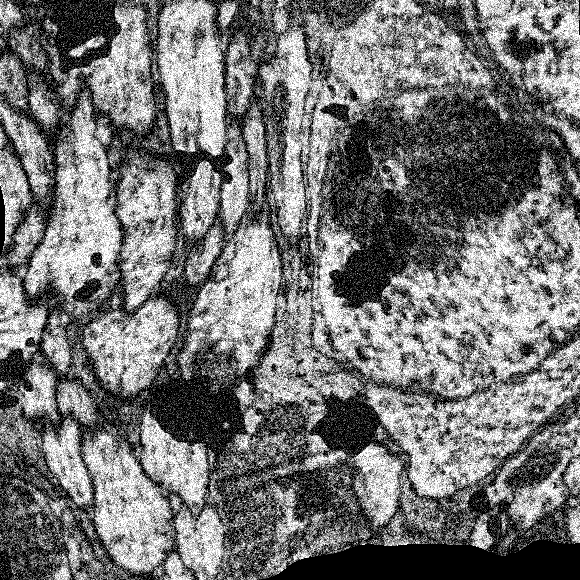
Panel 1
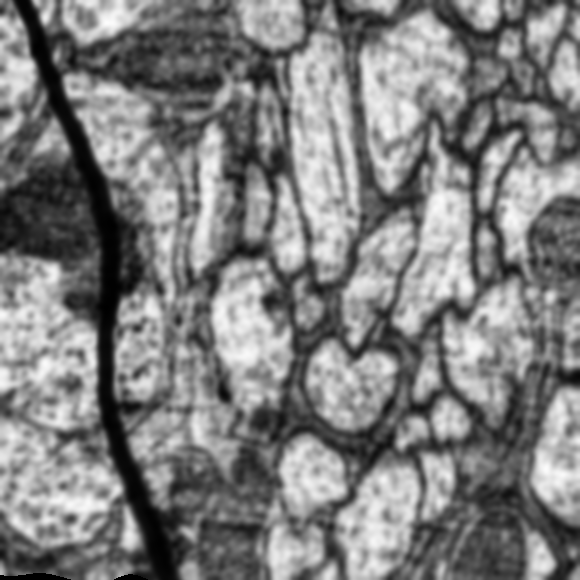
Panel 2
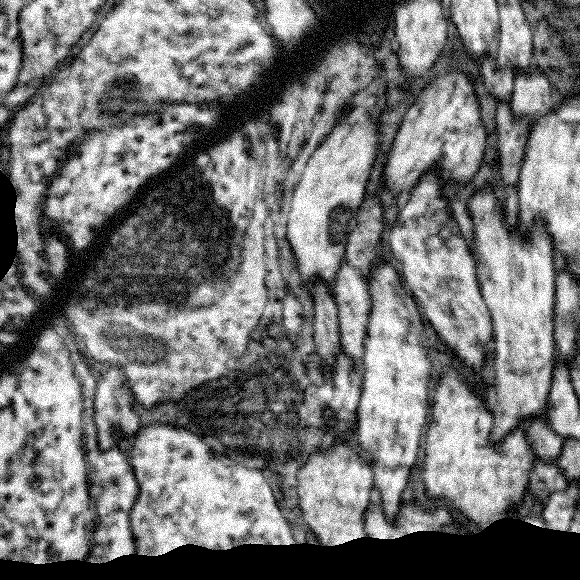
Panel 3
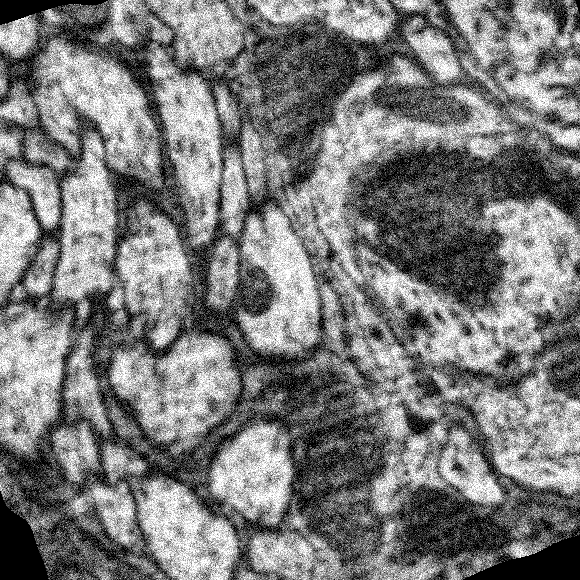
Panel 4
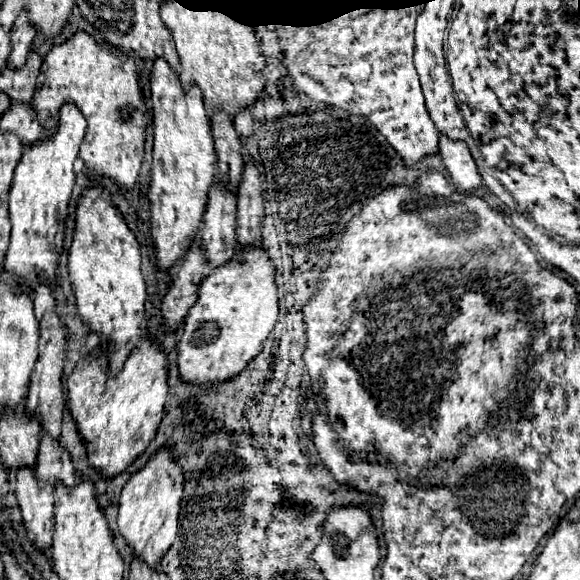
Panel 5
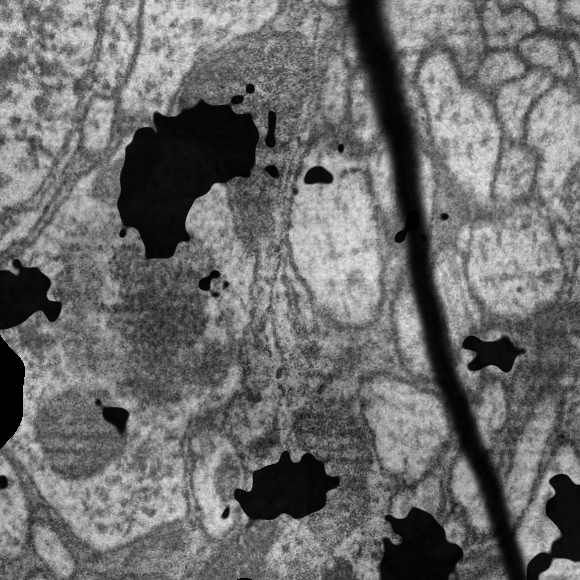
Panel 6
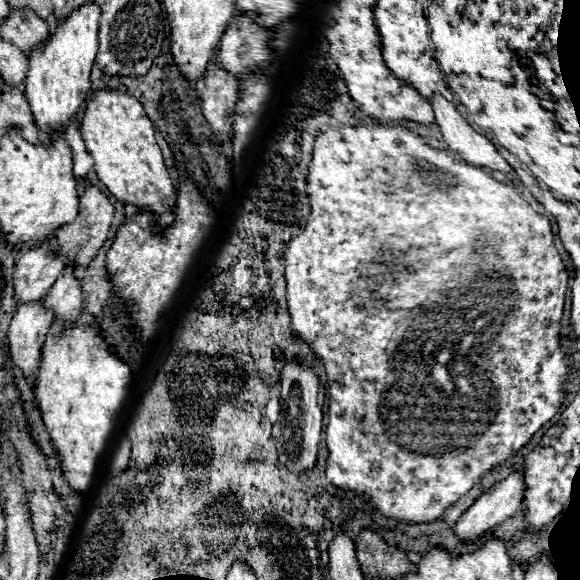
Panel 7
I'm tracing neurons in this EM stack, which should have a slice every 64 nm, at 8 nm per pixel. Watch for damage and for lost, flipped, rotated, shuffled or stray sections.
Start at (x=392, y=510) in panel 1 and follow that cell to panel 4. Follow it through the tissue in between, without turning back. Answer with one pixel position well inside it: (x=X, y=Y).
(x=464, y=463)

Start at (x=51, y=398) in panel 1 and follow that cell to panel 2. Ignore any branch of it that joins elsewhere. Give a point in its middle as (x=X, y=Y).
(x=450, y=418)

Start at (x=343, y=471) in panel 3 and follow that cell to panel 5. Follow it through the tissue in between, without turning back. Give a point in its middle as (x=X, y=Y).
(x=216, y=52)

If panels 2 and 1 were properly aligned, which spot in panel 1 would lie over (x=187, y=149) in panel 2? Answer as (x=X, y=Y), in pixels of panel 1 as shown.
(x=312, y=80)

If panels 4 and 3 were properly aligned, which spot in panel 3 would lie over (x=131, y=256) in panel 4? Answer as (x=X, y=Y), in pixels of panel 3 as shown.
(x=480, y=322)

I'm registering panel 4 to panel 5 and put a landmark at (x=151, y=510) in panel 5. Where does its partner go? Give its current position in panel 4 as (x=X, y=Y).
(x=254, y=460)

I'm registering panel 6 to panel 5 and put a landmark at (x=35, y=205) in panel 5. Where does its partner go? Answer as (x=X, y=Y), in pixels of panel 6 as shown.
(x=468, y=166)

